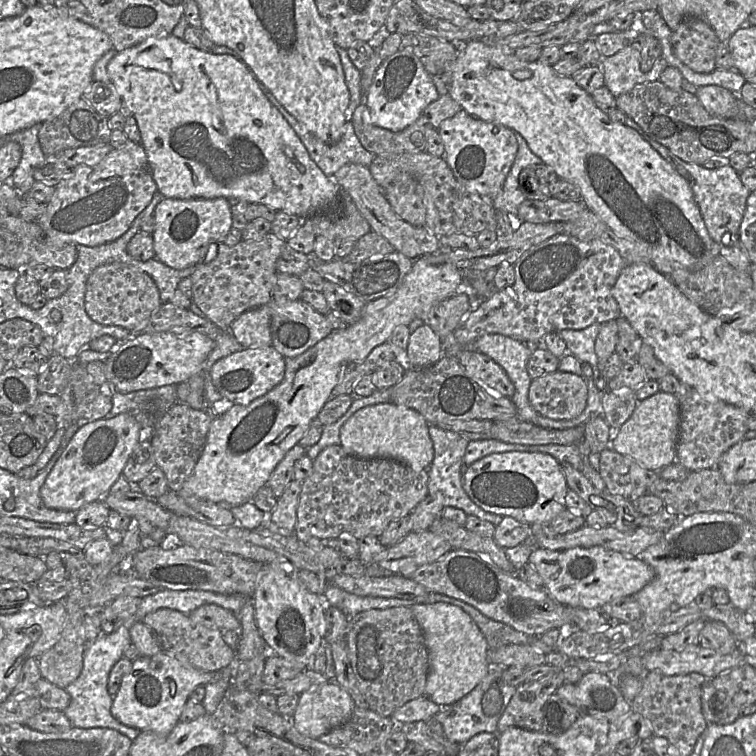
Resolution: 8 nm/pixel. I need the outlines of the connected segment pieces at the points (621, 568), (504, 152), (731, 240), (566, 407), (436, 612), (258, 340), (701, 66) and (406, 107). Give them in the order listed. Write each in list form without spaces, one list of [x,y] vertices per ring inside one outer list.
[[[603,546],[549,550],[535,547],[529,556],[543,579],[544,589],[565,606],[600,609],[615,599],[636,594],[655,577],[653,568],[639,557],[607,549]]]
[[[461,109],[441,122],[437,131],[444,144],[444,159],[455,178],[469,191],[492,199],[501,191],[515,160],[518,144],[514,130],[476,118]]]
[[[652,138],[647,139],[647,142],[689,183],[711,238],[719,246],[730,247],[738,242],[747,199],[751,193],[741,181],[739,173],[729,163],[716,169],[707,169],[703,165],[685,162]]]
[[[554,372],[532,379],[528,400],[542,416],[566,420],[580,415],[588,399],[588,385],[584,376],[570,372]]]
[[[446,602],[409,606],[421,627],[429,656],[424,694],[438,705],[451,705],[470,693],[488,674],[488,643],[474,620],[460,607]]]
[[[266,304],[243,312],[228,331],[244,349],[272,346],[270,306]]]
[[[690,17],[672,31],[671,46],[675,56],[697,73],[708,74],[716,67],[719,40],[713,29],[702,19]]]
[[[405,48],[384,59],[364,94],[364,103],[369,109],[373,125],[398,132],[414,123],[423,110],[439,96],[432,75],[411,48]]]

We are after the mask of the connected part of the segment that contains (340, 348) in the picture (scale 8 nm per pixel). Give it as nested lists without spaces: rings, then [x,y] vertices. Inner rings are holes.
[[[423,259],[413,260],[411,270],[395,293],[367,302],[358,322],[343,330],[333,331],[300,356],[285,358],[284,380],[264,396],[247,406],[233,404],[216,417],[209,428],[197,464],[177,493],[183,499],[196,497],[215,504],[227,504],[230,508],[250,501],[254,494],[266,485],[276,466],[286,453],[299,443],[312,421],[331,398],[341,367],[348,362],[365,358],[376,346],[388,342],[397,326],[409,325],[413,320],[420,319],[425,309],[458,294],[463,287],[463,279],[464,273],[453,265],[431,265]]]

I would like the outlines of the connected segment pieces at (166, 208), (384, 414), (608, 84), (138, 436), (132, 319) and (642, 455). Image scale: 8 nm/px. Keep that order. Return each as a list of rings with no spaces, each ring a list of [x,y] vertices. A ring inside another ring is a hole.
[[[225,197],[213,199],[163,198],[155,207],[154,242],[155,258],[165,265],[182,270],[199,266],[209,250],[223,244],[232,228],[232,212]]]
[[[386,402],[357,411],[340,430],[340,445],[350,455],[363,459],[387,458],[414,470],[428,470],[434,458],[430,424],[417,411]]]
[[[638,41],[629,43],[622,50],[609,57],[602,57],[599,64],[604,74],[604,86],[610,90],[615,96],[622,95],[632,90],[636,85],[657,81],[660,78],[663,70],[668,66],[662,56],[656,59],[652,69],[648,72],[643,72],[641,65],[641,47]]]
[[[128,413],[82,424],[40,489],[44,506],[76,512],[85,504],[102,500],[122,475],[130,455],[142,438],[141,425]]]
[[[122,263],[97,267],[86,282],[85,310],[88,316],[102,325],[118,326],[139,332],[161,307],[157,285],[146,273]]]
[[[658,391],[638,402],[630,418],[619,428],[617,436],[611,441],[610,448],[657,472],[676,462],[679,423],[680,402],[674,394]]]

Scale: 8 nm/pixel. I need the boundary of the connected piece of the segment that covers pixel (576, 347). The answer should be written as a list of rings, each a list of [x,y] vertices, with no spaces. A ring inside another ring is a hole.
[[[595,323],[582,330],[564,329],[558,332],[565,340],[568,352],[578,358],[580,362],[589,363],[593,368],[593,374],[599,373],[595,342],[601,326],[602,324]]]

